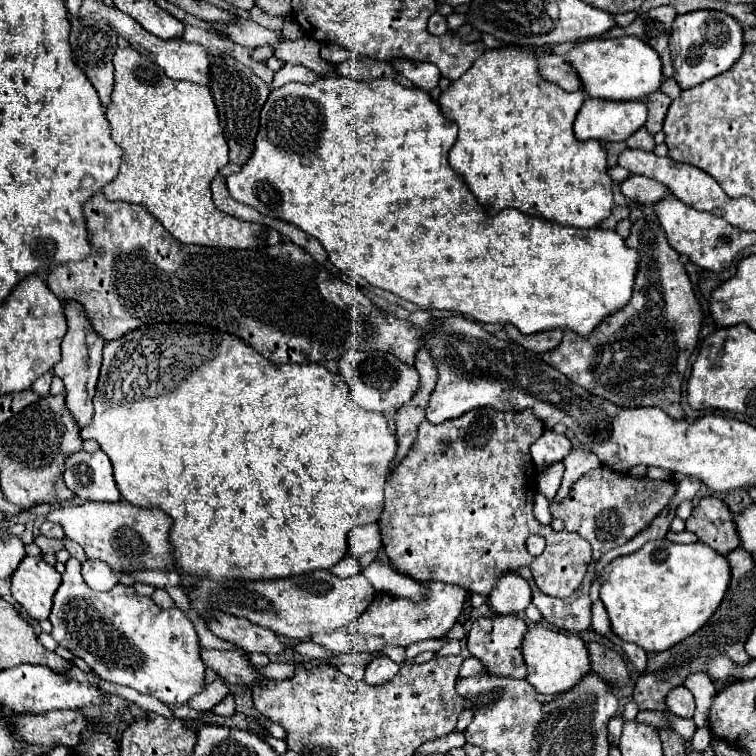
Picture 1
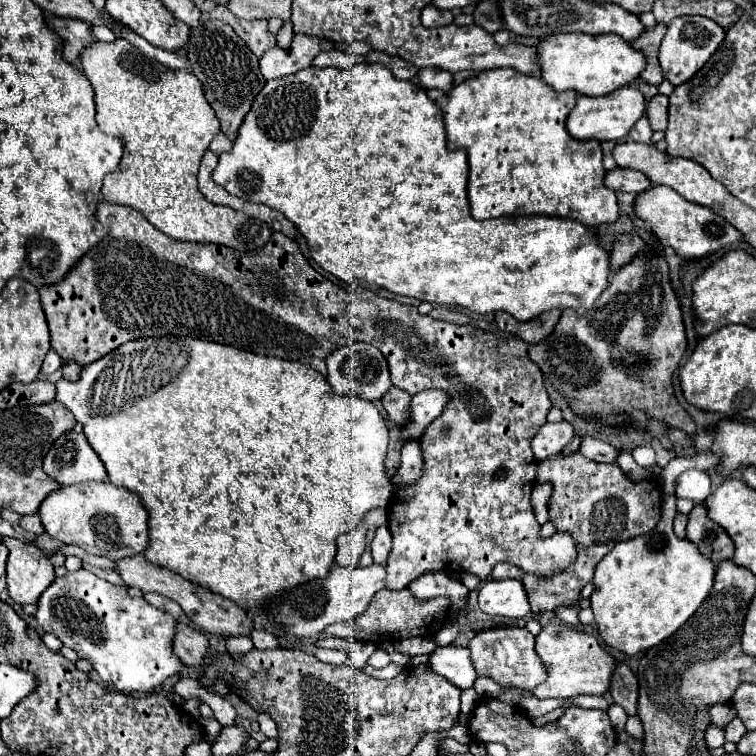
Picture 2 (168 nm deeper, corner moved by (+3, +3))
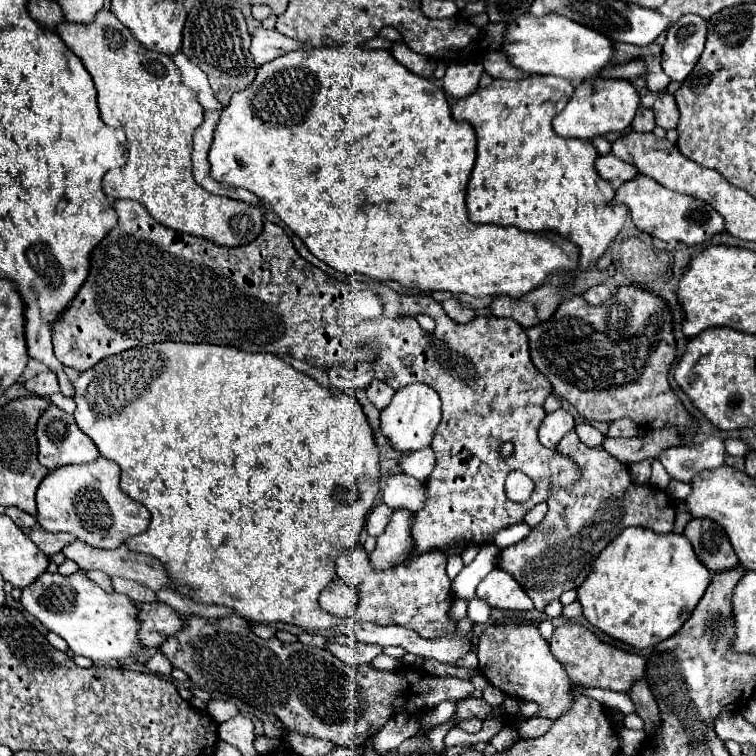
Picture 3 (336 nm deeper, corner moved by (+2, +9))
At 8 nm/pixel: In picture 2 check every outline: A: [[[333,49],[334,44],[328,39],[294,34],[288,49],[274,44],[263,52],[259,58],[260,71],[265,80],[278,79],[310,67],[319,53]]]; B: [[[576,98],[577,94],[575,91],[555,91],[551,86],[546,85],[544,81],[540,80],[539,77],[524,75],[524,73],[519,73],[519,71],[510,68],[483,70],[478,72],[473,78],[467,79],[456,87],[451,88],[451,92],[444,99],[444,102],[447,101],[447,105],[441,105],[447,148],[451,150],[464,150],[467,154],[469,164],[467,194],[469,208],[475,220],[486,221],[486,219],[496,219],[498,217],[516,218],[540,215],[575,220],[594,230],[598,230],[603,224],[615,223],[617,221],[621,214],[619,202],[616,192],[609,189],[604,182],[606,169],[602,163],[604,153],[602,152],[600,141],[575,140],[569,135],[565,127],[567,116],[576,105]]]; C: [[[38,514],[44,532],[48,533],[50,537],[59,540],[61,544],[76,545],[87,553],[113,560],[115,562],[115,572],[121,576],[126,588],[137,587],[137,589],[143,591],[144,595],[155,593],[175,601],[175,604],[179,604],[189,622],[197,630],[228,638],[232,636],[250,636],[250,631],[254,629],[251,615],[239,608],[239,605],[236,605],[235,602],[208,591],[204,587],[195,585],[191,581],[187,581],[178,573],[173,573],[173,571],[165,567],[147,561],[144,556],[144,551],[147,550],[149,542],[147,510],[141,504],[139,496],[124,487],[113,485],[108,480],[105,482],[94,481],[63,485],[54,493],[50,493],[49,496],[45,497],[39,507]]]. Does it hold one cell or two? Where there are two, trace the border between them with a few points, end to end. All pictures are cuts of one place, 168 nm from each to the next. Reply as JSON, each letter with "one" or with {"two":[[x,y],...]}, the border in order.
{"A":"one","B":"one","C":{"two":[[143,553],[124,556],[114,561]]}}

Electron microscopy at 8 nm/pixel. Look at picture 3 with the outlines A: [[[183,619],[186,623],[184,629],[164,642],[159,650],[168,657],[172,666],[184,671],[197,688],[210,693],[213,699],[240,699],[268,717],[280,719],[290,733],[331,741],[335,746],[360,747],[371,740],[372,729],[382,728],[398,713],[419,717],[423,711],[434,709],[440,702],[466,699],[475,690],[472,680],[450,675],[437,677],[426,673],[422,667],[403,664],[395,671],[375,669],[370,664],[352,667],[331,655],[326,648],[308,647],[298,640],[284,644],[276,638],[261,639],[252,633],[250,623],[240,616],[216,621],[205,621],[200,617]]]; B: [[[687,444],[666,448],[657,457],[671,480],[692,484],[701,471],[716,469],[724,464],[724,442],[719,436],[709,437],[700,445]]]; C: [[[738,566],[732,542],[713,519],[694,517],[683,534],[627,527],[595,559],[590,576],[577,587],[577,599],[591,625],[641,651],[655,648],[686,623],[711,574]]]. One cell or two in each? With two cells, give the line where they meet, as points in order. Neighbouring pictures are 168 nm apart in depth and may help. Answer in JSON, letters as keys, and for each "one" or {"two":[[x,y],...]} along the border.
{"A":"one","B":"one","C":{"two":[[683,533],[691,544],[697,558],[711,573]]}}

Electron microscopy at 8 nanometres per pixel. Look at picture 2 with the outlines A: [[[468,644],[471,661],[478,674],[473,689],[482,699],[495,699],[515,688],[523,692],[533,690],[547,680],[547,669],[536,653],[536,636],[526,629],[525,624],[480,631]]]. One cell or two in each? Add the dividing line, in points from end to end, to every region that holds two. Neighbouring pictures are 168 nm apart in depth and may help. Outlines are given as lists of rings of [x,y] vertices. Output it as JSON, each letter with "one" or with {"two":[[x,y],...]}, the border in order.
{"A":{"two":[[478,675],[488,676],[500,686],[512,689]]}}

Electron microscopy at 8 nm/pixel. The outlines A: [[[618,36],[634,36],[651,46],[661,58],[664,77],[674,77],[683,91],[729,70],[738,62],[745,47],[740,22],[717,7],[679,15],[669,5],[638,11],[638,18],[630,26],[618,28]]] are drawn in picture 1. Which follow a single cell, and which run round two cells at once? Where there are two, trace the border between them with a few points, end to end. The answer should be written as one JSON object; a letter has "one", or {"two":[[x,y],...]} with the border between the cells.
{"A":{"two":[[677,15],[673,20],[668,39],[673,76]]}}

